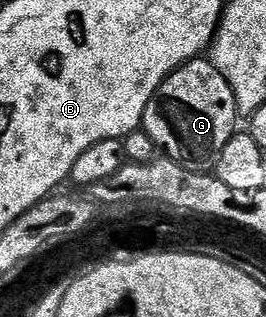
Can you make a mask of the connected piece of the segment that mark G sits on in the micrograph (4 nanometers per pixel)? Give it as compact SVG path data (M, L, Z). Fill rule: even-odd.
M198 57L168 75L145 110L143 130L168 158L193 171L216 168L227 141L238 134L235 93L227 78L208 58Z

